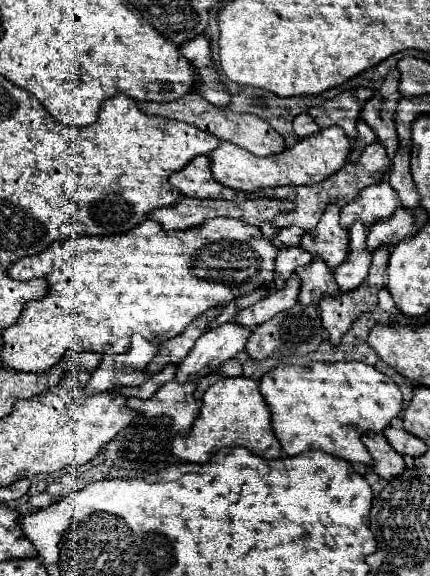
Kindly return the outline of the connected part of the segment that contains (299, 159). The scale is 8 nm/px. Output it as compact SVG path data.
M329 126L319 130L313 136L299 138L297 144L285 148L281 154L259 158L243 148L239 148L233 142L221 142L219 148L215 148L209 158L211 158L211 172L217 182L223 186L229 186L233 190L243 190L243 192L253 192L261 188L277 188L277 186L287 186L287 184L317 184L337 172L347 162L347 154L351 148L351 140L347 134L337 128Z

